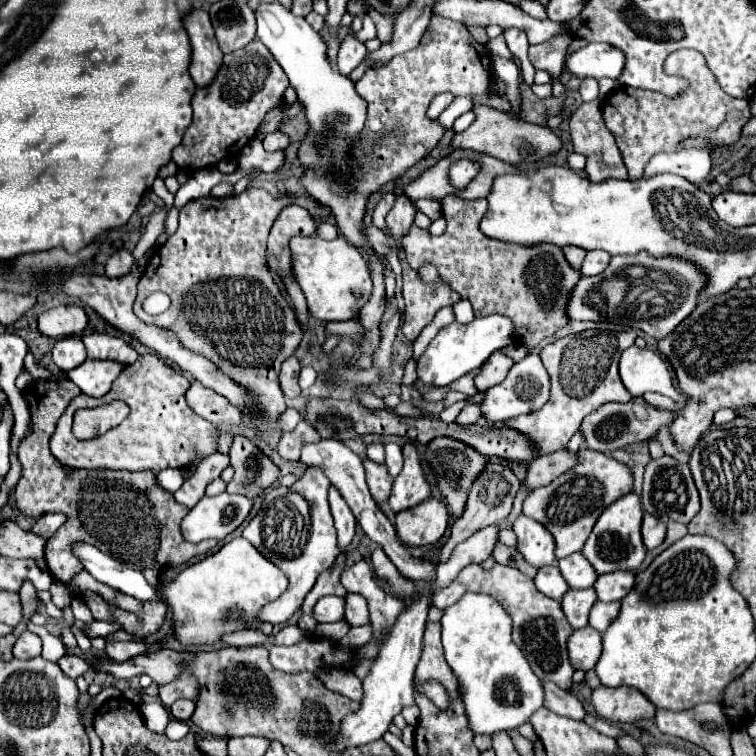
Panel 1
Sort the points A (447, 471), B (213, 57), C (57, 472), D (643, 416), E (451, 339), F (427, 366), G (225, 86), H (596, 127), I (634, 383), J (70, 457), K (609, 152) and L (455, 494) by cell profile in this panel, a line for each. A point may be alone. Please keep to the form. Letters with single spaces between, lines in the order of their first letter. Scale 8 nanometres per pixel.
A L
B
C
D
E F
G
H K
I
J

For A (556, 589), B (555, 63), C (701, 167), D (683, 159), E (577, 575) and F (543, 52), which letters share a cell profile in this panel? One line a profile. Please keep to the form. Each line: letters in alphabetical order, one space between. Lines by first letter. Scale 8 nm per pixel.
A
B F
C D
E

